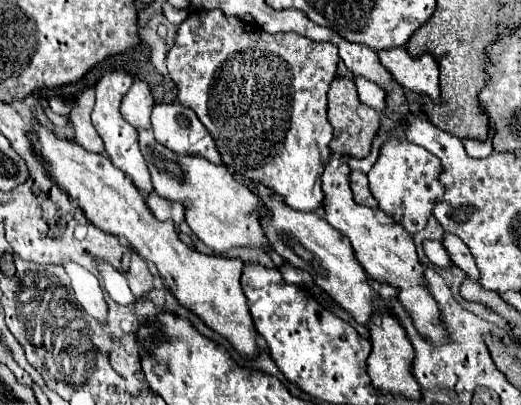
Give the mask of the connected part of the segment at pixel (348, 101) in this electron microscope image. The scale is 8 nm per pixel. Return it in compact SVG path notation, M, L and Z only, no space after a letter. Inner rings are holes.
M336 77L328 91L328 121L334 127L334 139L330 141L330 149L336 155L350 155L350 157L366 157L370 153L370 145L374 135L380 129L380 117L374 109L362 105L358 101L354 79Z

